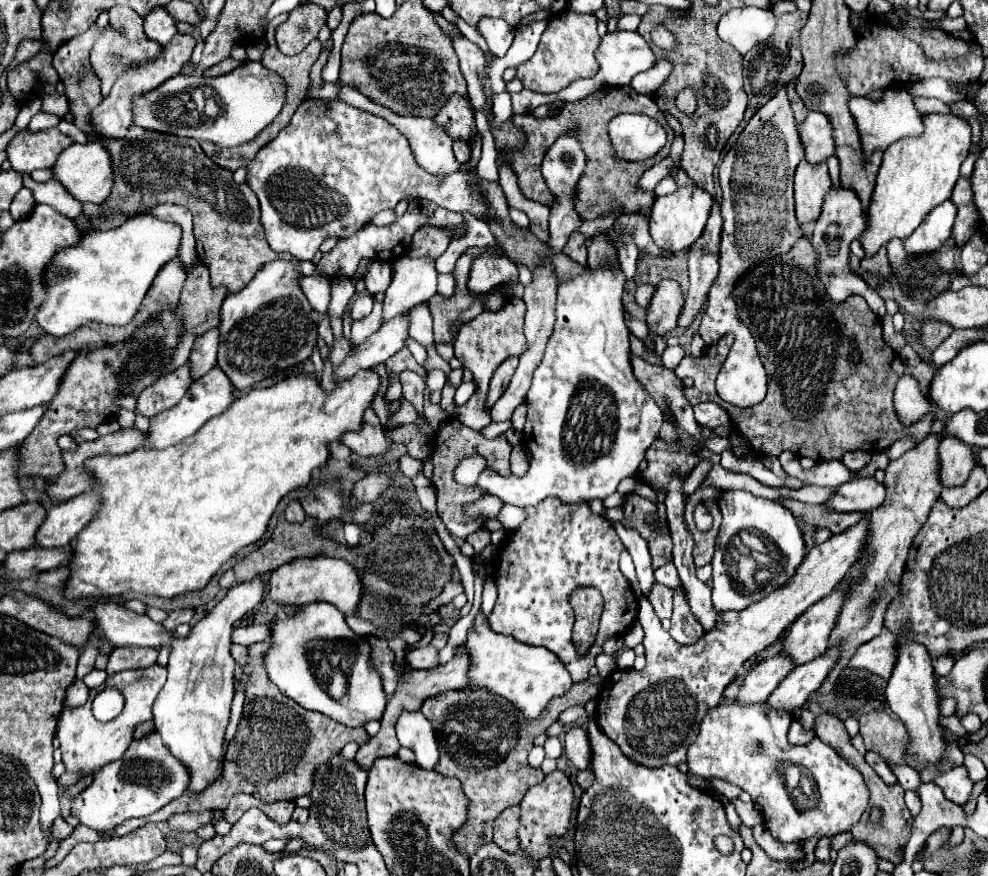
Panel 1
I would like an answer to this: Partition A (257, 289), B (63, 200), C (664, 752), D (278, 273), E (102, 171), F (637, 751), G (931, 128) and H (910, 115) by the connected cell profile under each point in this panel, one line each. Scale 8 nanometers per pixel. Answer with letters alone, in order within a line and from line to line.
A D
B
C F
E
G
H

